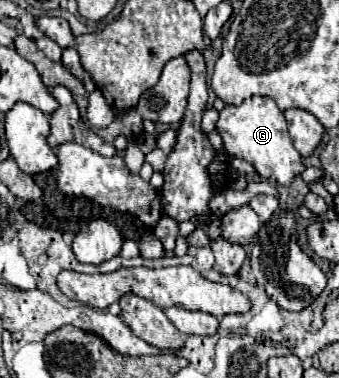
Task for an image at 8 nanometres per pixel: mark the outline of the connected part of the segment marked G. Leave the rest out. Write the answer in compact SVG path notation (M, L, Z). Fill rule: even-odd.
M256 95L248 97L240 105L226 105L216 121L216 131L222 137L226 153L244 159L256 169L260 177L274 179L278 185L290 185L294 177L306 169L302 163L302 155L294 149L290 141L284 113L270 97Z

